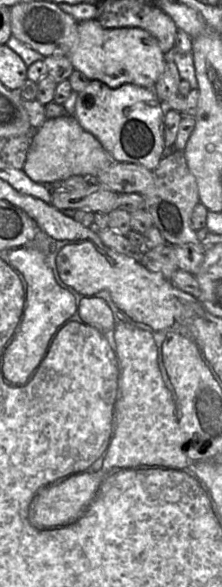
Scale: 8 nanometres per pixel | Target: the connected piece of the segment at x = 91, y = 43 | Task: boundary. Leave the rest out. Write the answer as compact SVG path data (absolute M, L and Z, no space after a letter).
M89 19L78 22L77 32L77 43L67 56L74 69L81 71L89 80L99 80L110 88L127 83L153 88L164 71L165 53L161 50L157 38L142 28L105 28L96 19Z

